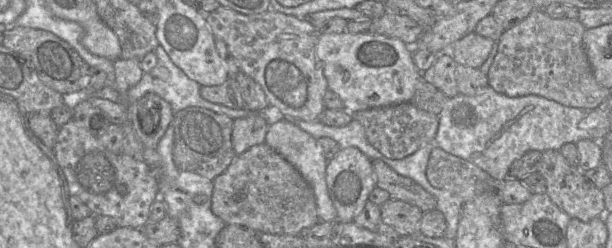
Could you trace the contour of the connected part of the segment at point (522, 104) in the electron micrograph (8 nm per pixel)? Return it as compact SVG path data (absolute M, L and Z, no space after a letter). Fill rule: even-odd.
M488 85L473 96L458 93L447 99L438 115L439 125L434 145L449 154L472 162L497 181L504 181L508 177L511 164L529 151L544 152L550 149L559 151L566 143L577 143L582 139L589 139L588 132L579 128L579 122L588 111L590 110L564 106L539 95L508 97L496 92Z

